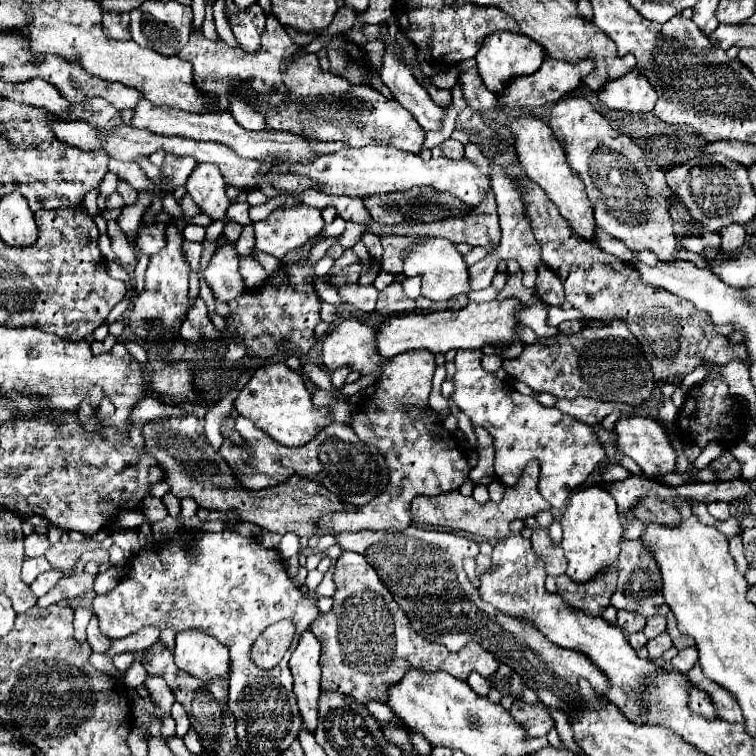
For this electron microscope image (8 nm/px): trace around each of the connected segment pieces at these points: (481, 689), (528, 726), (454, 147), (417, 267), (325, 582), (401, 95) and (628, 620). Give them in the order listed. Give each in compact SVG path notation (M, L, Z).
M471 674L469 676L469 680L467 680L467 684L473 688L473 692L477 692L479 696L487 696L487 692L489 692L489 680L485 680L483 676L479 676L479 674Z
M515 700L509 712L525 728L525 732L529 732L529 736L545 736L555 726L547 706L541 702L527 704L523 700Z
M449 138L449 140L445 140L441 146L435 146L435 148L431 150L431 156L433 156L433 158L443 156L443 158L449 158L449 160L461 160L461 158L465 156L465 146L463 146L461 142L457 142L457 140Z
M427 238L411 246L403 254L403 276L421 278L421 296L429 300L449 300L455 294L469 292L469 272L463 256L455 250L455 244L447 238Z
M333 566L330 567L328 572L324 575L322 582L316 589L316 593L322 596L332 597L335 593L335 584L333 582L333 573L335 568Z
M389 50L385 52L383 68L379 70L379 74L383 78L383 84L393 92L395 100L415 116L423 130L441 128L445 110L431 100L431 96L421 84L417 84L407 68L401 68L401 64L393 60L393 54Z
M619 610L619 614L617 614L617 626L619 626L625 634L633 634L633 632L643 630L643 628L645 628L645 622L647 622L647 618L641 616L641 614L635 614L635 612Z

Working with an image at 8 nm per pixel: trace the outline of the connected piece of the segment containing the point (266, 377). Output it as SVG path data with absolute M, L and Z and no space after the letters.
M283 362L265 364L245 384L235 400L237 414L249 418L259 430L267 432L273 440L285 446L303 446L311 442L327 424L329 408L317 408L311 402L311 394L305 388L305 380L287 368Z

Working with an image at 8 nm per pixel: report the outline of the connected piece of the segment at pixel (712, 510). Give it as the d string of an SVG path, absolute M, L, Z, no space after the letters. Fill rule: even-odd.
M714 502L707 505L710 515L720 521L724 521L731 517L729 507L729 503L727 502Z

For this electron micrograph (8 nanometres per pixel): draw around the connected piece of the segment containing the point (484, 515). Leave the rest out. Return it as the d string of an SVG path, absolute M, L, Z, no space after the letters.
M531 460L527 464L527 468L523 470L519 482L511 488L505 488L505 496L501 502L485 502L485 504L477 504L471 496L463 496L461 492L447 492L441 496L417 496L411 504L411 512L413 512L413 522L417 526L447 526L453 530L463 530L463 532L471 532L477 534L489 542L499 542L503 538L507 538L509 534L509 522L513 520L525 520L529 516L535 516L541 510L551 510L551 504L539 494L539 462Z

